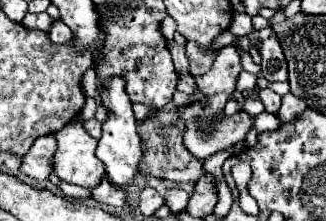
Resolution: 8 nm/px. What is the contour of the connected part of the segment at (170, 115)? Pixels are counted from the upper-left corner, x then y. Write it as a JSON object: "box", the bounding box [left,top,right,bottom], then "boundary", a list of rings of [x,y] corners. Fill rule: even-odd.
{"box":[139,107,207,183],"boundary":[[[177,107],[153,109],[143,125],[139,125],[139,133],[143,139],[143,159],[139,165],[139,173],[149,173],[157,179],[167,179],[173,183],[197,183],[201,177],[207,175],[207,171],[203,169],[203,161],[193,157],[183,145],[183,121]]]}

